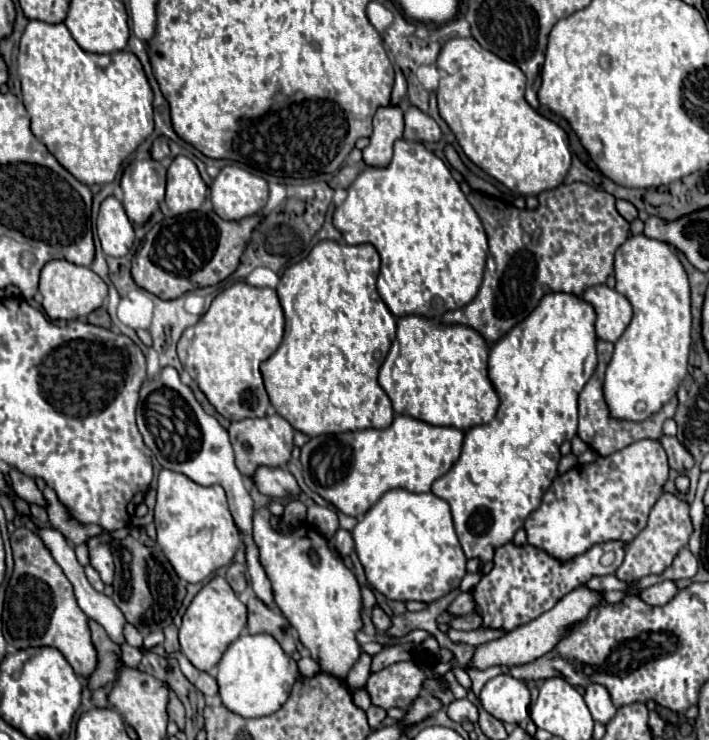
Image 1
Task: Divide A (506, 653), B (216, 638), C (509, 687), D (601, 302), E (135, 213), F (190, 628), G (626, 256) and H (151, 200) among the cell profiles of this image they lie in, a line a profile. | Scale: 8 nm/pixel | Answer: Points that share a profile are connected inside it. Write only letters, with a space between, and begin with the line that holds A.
A
B F
C
D
E H
G

